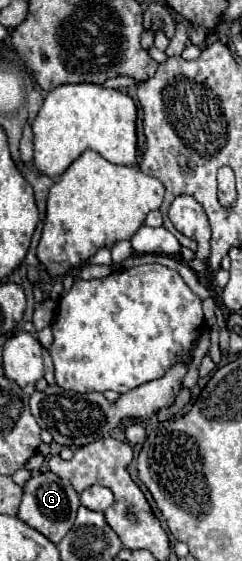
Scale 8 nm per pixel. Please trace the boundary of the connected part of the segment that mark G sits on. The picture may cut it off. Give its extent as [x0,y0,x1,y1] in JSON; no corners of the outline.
[18,471,80,543]

